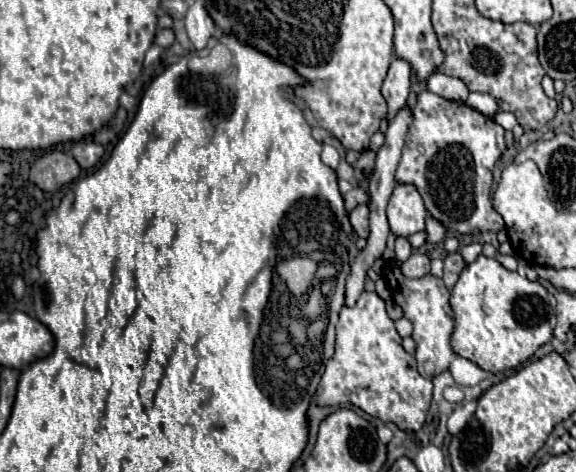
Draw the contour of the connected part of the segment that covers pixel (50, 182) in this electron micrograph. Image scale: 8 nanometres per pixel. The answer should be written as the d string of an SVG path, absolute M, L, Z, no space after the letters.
M60 150L48 152L46 156L38 158L36 164L30 168L30 180L44 192L58 192L62 186L66 186L78 176L78 162Z

